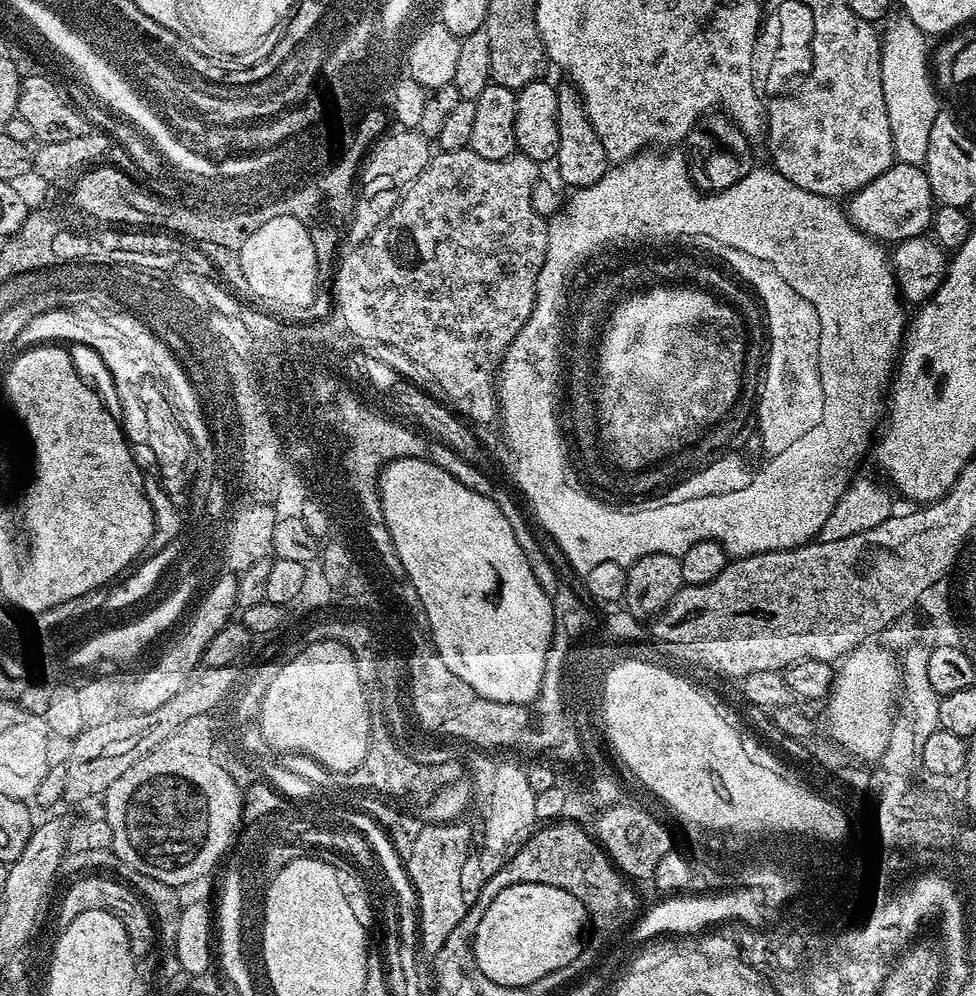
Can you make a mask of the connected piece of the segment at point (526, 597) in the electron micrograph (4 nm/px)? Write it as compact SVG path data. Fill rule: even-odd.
M403 457L400 460L388 462L379 476L379 492L381 508L384 511L384 524L393 538L397 556L401 559L407 579L417 591L420 604L428 616L432 647L436 649L442 662L446 662L446 666L450 666L450 670L454 670L454 674L458 674L458 678L462 678L466 686L474 686L474 690L482 694L482 698L490 698L494 702L506 702L507 704L531 705L540 697L548 651L552 647L552 596L545 593L537 579L534 578L534 573L530 570L529 563L526 562L518 539L515 538L514 530L507 521L505 509L499 508L491 495L483 496L475 493L474 490L468 490L466 486L462 486L461 482L458 482L458 478L448 473L448 469L439 468L428 458Z

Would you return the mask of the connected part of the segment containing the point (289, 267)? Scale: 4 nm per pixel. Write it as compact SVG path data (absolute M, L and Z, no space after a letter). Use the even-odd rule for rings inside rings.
M298 218L271 219L254 231L239 250L242 271L250 282L254 297L273 300L288 308L308 308L318 297L318 258L314 258L314 242Z

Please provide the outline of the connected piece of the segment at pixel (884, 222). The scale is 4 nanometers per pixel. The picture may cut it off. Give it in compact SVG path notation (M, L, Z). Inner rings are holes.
M896 162L885 172L878 174L874 182L855 192L847 201L846 211L852 225L877 242L899 242L922 236L933 227L932 187L921 165Z

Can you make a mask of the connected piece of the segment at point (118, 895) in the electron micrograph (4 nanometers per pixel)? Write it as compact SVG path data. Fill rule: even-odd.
M89 874L71 881L67 887L64 897L60 900L58 924L61 929L70 926L70 922L74 922L74 918L78 918L78 914L86 914L86 910L106 910L106 914L114 914L114 918L118 918L118 922L122 922L128 940L132 944L132 954L137 961L147 961L153 955L151 954L152 936L154 940L153 917L143 899L127 884L104 874Z

